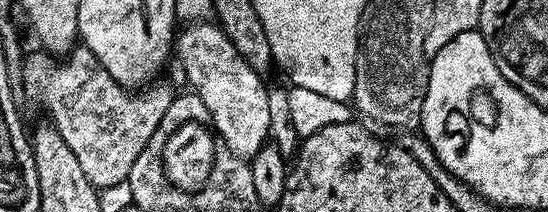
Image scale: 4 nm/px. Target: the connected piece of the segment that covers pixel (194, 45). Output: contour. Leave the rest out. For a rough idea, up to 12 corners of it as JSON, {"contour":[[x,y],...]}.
{"contour":[[189,22],[175,60],[220,143],[270,139],[267,84],[218,24]]}

